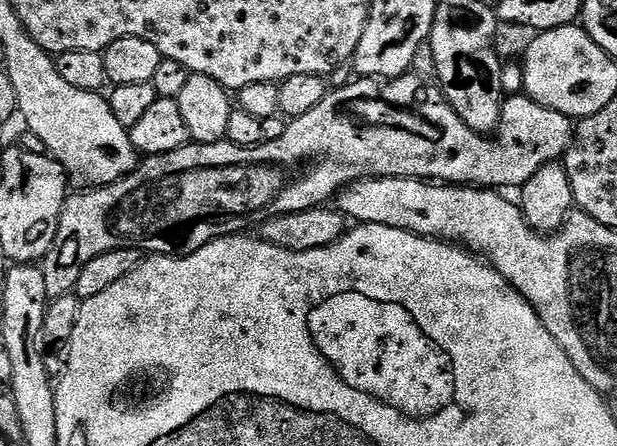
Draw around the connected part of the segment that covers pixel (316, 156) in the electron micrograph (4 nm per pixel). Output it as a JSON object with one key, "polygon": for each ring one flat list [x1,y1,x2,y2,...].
{"polygon":[[410,71,404,73,402,77,394,77,392,79,361,77,356,80,351,82,350,85,343,86,342,89,335,90,334,93,333,90,326,92,325,98,315,107,311,107,311,111,307,111,307,115,292,118,286,124,283,135,279,135,279,139,265,141,260,145,253,145,249,149,232,145,227,139,216,141,210,145,190,143,184,145,182,149,176,149,170,153,145,157,136,169,133,169,127,176,121,178,120,181,100,187,89,187,84,191,77,191,81,193,75,194,76,192,74,192,72,195,66,196,65,206,59,219,57,234,41,265,43,279,47,282,47,296,50,299,70,296,76,290,79,283,79,275,83,271,83,267,87,267,87,263,91,263,91,259,95,259,95,255,103,255,107,251,115,251,116,249,138,248,149,255,186,257,220,237,232,237,244,234,248,230,245,229,248,225,259,227,264,221,272,217,328,206,341,190,346,189,351,183,362,181,368,177,419,177,428,179,434,183,456,183,461,187,488,187,494,191,509,191,505,189,517,191,520,190,522,185,527,183,527,179,531,179,531,175,535,175,535,171,547,167,552,161,561,161,565,156,565,152,569,149,569,145,573,142,574,118,563,115,551,107,543,107,543,103,539,103,534,97,528,95,506,96,501,103,501,121,497,125,496,133,486,135,471,131,471,127,467,127,467,123,463,123,463,119,459,119,459,115,455,115,453,108,445,102,445,97,441,94,440,88,433,83,428,85,425,82,428,80,416,72]]}

